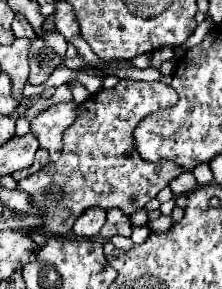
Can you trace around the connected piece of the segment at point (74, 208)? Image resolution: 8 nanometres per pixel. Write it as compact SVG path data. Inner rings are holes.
M120 80L112 90L100 90L80 104L76 122L64 132L62 156L18 182L18 190L28 192L34 204L44 208L42 230L52 236L68 236L76 218L92 206L104 210L120 208L130 216L182 174L184 170L170 160L162 160L160 164L144 162L132 142L134 128L148 114L172 108L176 100L176 92L164 82Z

